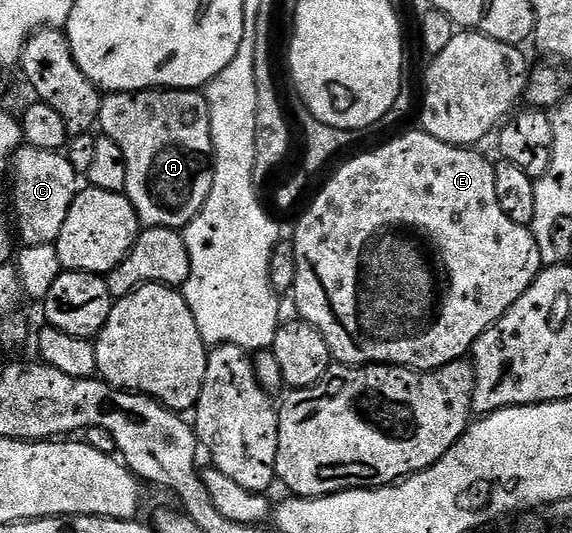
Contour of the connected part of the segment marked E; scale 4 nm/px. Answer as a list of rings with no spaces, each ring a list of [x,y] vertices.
[[[417,130],[348,160],[328,180],[328,185],[316,196],[316,201],[304,212],[296,224],[294,243],[296,248],[297,277],[291,295],[296,296],[299,319],[314,326],[330,350],[336,364],[397,364],[399,368],[415,368],[417,372],[433,372],[435,368],[467,357],[472,344],[490,327],[496,324],[530,290],[534,278],[542,271],[538,242],[532,237],[531,227],[512,221],[498,206],[498,190],[494,186],[496,164],[482,153],[468,146],[447,144],[430,133]]]

